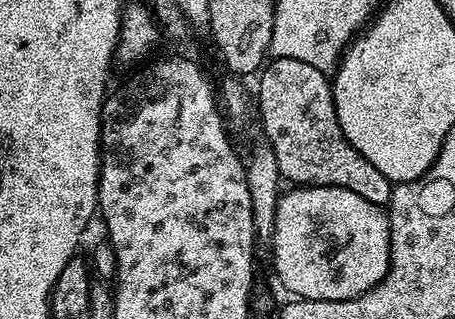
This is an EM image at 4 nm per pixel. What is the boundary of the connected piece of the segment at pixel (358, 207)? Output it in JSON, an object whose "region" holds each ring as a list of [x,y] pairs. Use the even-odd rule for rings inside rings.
{"region":[[[294,185],[289,188],[290,192],[279,194],[276,205],[276,229],[274,230],[274,271],[278,279],[291,291],[291,296],[300,299],[319,299],[320,301],[344,301],[354,299],[375,287],[385,277],[390,268],[390,217],[379,204],[360,197],[360,193],[352,193],[343,187],[308,187]]]}

